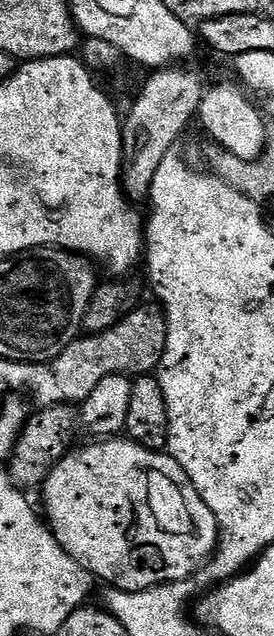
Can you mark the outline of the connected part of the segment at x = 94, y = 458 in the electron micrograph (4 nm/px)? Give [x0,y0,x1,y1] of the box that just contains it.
[42,437,220,591]

